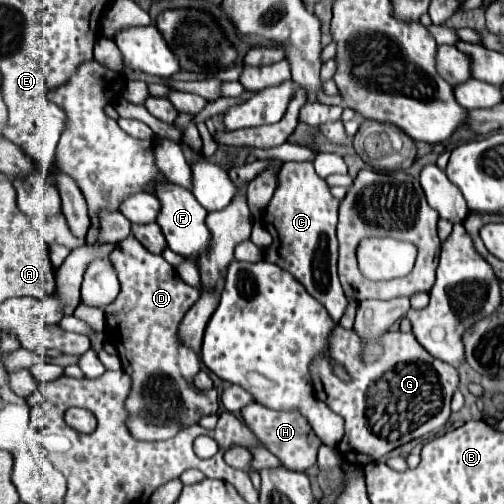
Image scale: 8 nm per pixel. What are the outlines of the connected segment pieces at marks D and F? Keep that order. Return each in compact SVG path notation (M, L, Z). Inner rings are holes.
M133 235L121 239L115 251L109 253L109 259L119 277L121 293L111 307L105 307L105 333L119 351L123 369L129 373L133 385L125 401L129 413L125 425L137 441L167 441L179 429L217 413L217 397L205 397L193 385L193 377L199 373L197 355L177 339L179 321L201 293L187 285L161 255L149 253ZM167 363L171 365L169 373Z
M169 181L157 183L155 189L153 189L153 195L161 203L161 209L159 209L159 215L157 215L155 223L161 227L169 249L183 255L183 257L191 257L191 259L201 255L209 247L209 239L211 239L211 233L205 225L207 211L199 205L199 201L191 195L189 189L185 189L181 185L175 185L175 183L169 183Z

